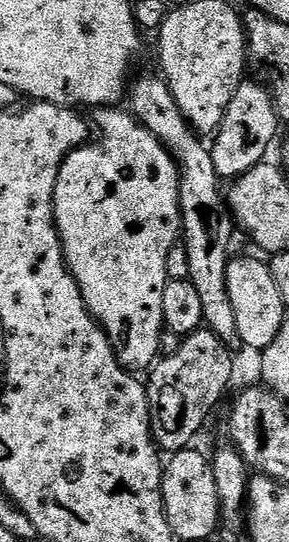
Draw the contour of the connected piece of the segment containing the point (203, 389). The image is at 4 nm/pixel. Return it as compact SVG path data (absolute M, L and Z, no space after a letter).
M199 329L185 336L178 351L167 354L154 364L149 372L146 392L150 398L150 427L154 431L154 441L166 453L185 451L202 431L202 426L210 419L210 414L218 407L218 402L226 395L230 382L234 379L234 355L231 348L215 331Z

